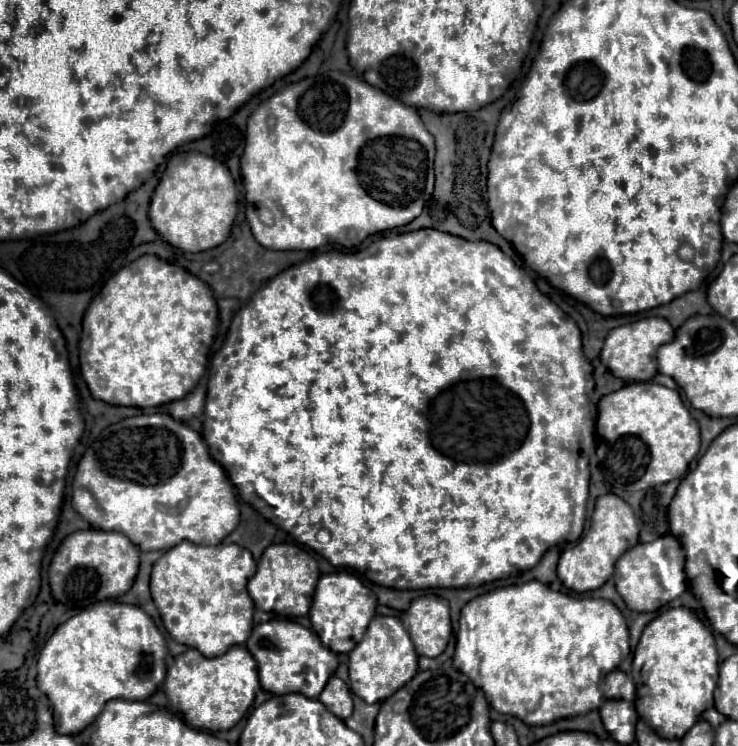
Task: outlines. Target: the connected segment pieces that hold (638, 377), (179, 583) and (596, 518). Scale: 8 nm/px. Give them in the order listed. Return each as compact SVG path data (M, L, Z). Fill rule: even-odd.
M645 317L629 325L615 327L607 333L603 349L601 349L601 363L615 375L625 381L651 381L657 373L655 353L659 345L673 341L673 327L663 317Z
M183 541L173 549L165 551L153 565L151 597L161 613L165 629L175 641L199 649L205 657L217 657L217 655L223 655L231 645L245 643L251 633L253 601L247 593L247 581L253 573L255 573L253 555L241 545L221 543L215 547L203 547L203 545Z
M613 493L601 495L595 503L589 531L573 547L561 553L557 567L559 579L567 589L577 593L599 589L613 575L617 559L637 543L639 543L639 527L633 509Z

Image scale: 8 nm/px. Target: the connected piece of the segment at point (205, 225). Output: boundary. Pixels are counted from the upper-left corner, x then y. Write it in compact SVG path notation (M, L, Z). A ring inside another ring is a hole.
M175 153L153 191L149 219L153 229L173 247L199 253L221 245L237 215L237 189L229 169L203 153Z

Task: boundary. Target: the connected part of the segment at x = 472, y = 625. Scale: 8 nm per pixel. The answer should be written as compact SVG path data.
M527 581L523 585L511 585L511 587L503 587L503 589L497 589L493 593L487 593L487 595L479 595L479 597L471 599L461 609L453 665L463 675L467 675L479 689L483 689L487 701L491 703L491 707L495 711L519 717L527 725L549 725L549 723L553 723L557 719L575 717L575 715L583 715L583 713L589 713L593 709L599 709L599 705L603 703L603 685L605 685L607 673L611 673L611 669L617 669L619 663L627 655L629 655L629 631L627 631L627 625L625 625L625 619L623 619L621 611L611 601L607 601L607 599L593 599L593 597L571 597L571 595L561 593L561 591L549 589L541 581Z

